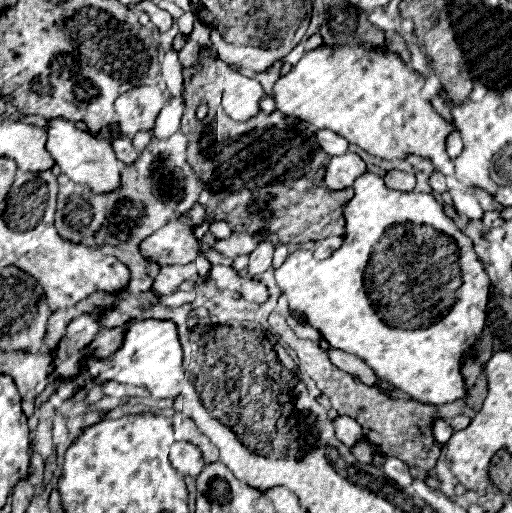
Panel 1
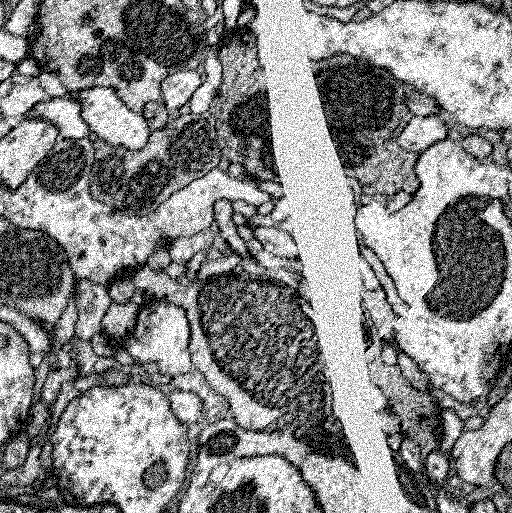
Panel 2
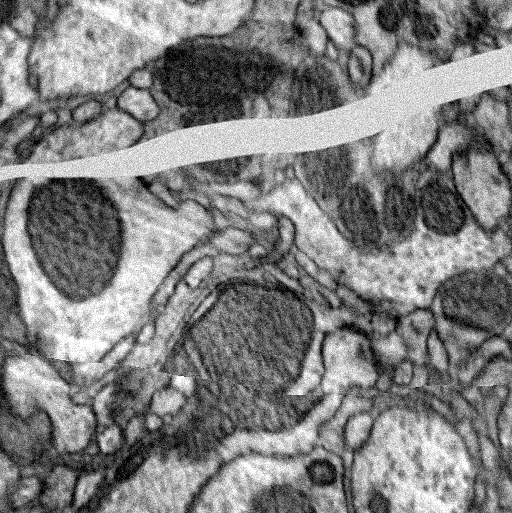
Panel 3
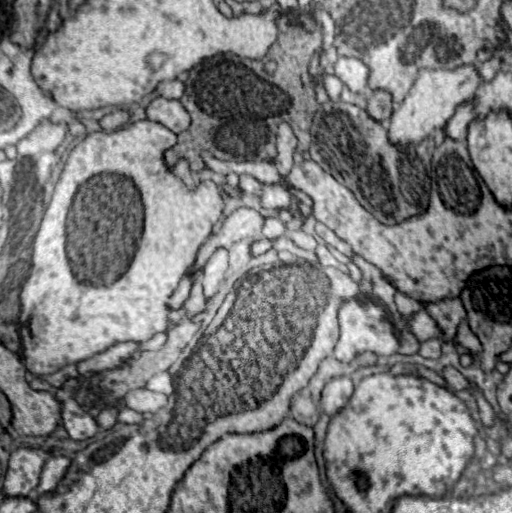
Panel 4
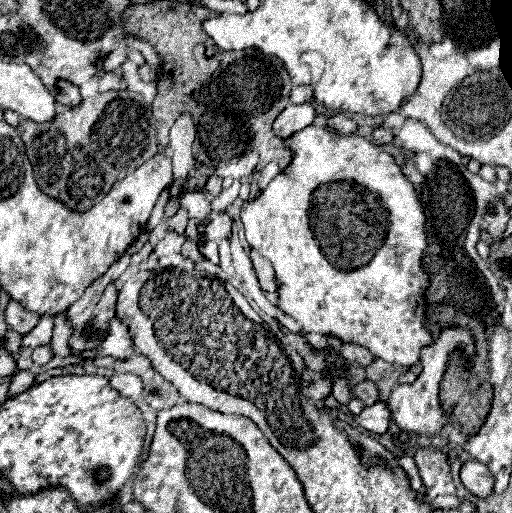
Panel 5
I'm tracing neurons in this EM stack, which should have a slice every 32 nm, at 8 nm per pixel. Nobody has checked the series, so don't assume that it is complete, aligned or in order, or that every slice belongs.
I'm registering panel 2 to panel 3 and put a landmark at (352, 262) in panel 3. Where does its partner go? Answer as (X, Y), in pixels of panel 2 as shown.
(153, 225)

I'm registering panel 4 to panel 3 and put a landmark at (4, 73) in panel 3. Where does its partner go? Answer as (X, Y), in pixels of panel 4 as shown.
(14, 86)

